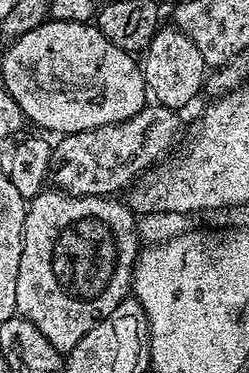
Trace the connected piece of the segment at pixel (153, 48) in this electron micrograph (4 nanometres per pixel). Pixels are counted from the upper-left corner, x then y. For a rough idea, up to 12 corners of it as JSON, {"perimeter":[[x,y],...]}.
{"perimeter":[[159,27],[140,60],[147,93],[182,110],[208,69],[196,42]]}

